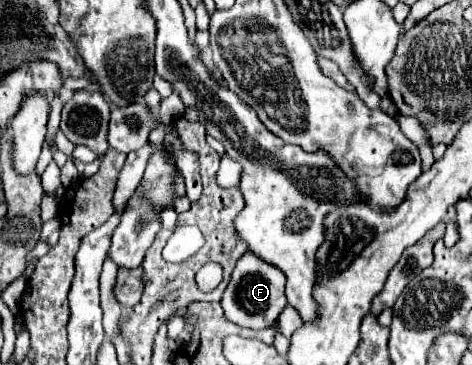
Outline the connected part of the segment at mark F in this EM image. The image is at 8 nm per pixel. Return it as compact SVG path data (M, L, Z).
M245 252L231 274L231 280L221 298L221 306L225 310L225 316L237 326L247 326L251 330L271 328L277 322L281 310L287 306L285 274L279 272L275 266Z

